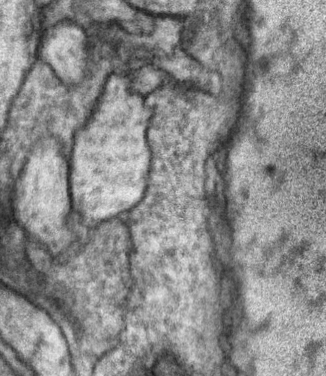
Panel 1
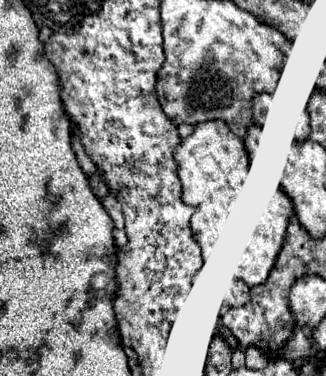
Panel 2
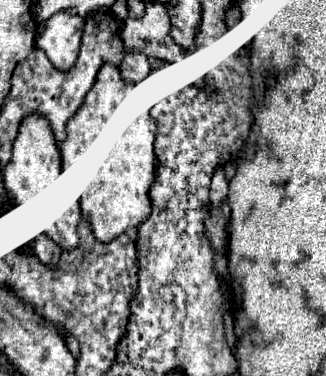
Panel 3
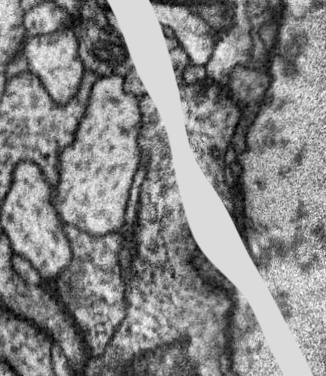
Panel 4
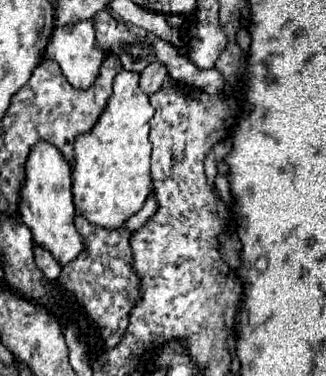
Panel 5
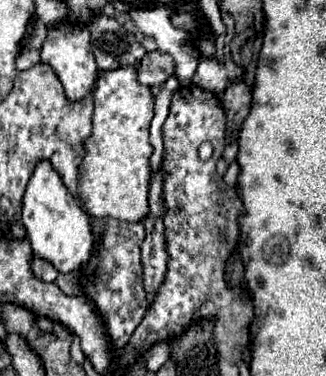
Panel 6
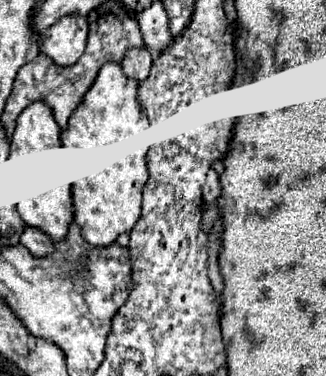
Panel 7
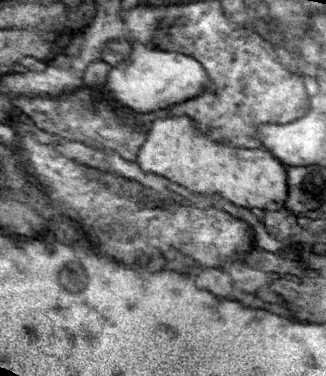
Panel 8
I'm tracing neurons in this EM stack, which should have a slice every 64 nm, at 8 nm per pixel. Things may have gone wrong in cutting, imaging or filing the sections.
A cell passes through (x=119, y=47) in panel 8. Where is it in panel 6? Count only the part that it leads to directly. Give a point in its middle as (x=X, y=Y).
(x=44, y=270)

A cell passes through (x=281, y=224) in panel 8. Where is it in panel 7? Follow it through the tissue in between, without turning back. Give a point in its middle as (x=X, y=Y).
(x=136, y=64)

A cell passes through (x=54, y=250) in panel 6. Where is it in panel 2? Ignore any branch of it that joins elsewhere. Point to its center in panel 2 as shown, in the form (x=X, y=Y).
(x=301, y=169)

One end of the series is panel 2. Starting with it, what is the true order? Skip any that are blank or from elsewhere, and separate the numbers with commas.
2, 7, 3, 1, 5, 4, 6, 8

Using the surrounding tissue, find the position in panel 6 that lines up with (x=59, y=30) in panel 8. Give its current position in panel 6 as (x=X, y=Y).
(x=36, y=331)

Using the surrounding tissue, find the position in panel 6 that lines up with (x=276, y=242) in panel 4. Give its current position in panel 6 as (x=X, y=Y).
(x=270, y=244)

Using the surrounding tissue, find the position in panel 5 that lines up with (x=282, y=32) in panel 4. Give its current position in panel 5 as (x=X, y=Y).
(x=256, y=45)

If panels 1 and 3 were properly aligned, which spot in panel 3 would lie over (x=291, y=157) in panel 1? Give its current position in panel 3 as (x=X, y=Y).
(x=308, y=173)

